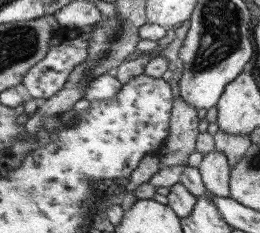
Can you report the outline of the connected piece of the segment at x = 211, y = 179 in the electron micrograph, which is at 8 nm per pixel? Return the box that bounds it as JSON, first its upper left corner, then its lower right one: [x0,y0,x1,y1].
[197,149,229,197]

